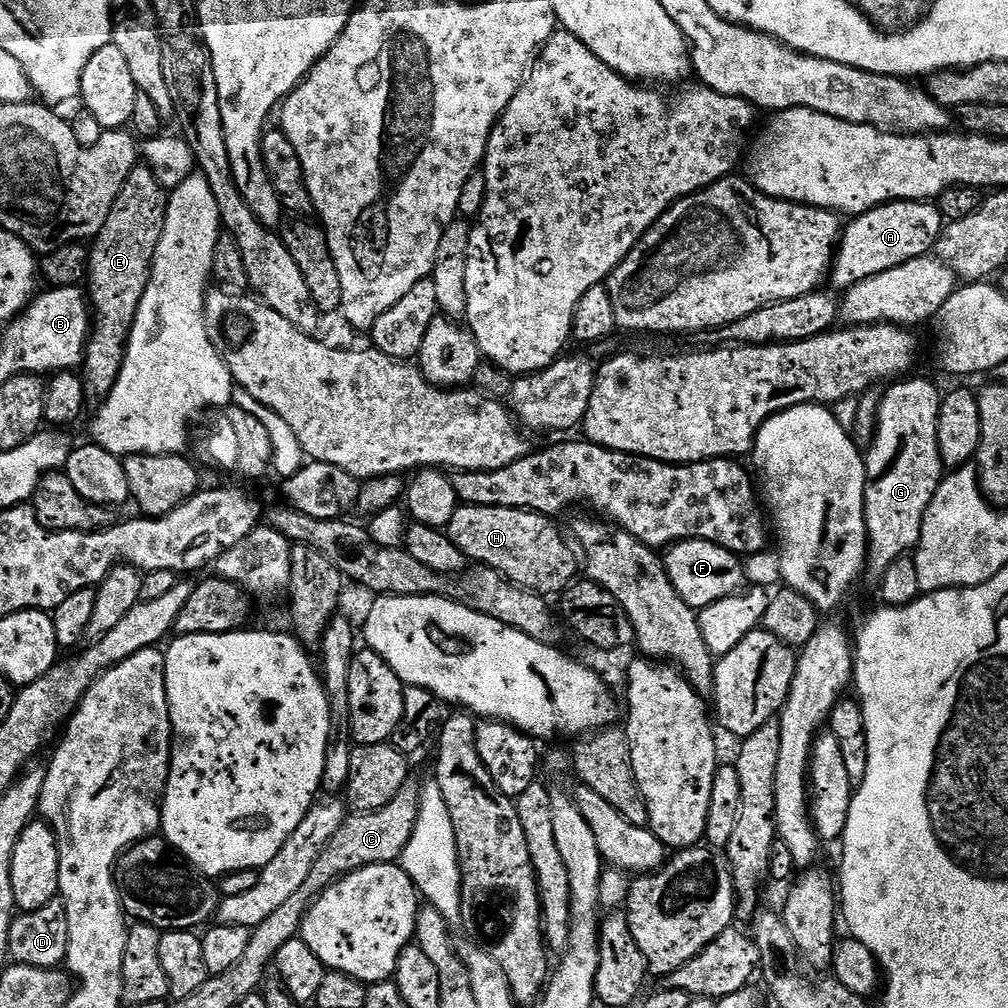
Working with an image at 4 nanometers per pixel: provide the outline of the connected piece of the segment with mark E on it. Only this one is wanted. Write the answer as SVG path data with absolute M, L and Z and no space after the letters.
M138 166L128 175L128 181L114 202L110 218L106 218L102 230L94 237L96 249L91 249L86 277L94 327L84 354L82 376L87 387L91 391L93 388L100 398L107 397L112 391L124 365L128 336L132 333L142 294L152 277L152 259L162 238L167 209L166 190L156 181L152 169Z

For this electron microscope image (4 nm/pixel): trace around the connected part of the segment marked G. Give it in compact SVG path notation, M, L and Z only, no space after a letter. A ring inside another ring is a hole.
M904 378L893 383L879 401L876 414L874 439L866 452L866 479L864 482L864 521L868 527L867 571L873 572L876 578L883 577L884 571L899 556L909 555L920 540L920 531L926 510L938 490L946 469L940 457L938 442L938 422L940 421L939 392L928 380Z

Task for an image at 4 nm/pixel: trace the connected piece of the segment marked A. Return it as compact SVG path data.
M893 200L849 219L830 268L831 287L847 290L874 274L894 270L894 266L929 255L935 249L945 223L944 215L935 203L919 200Z

